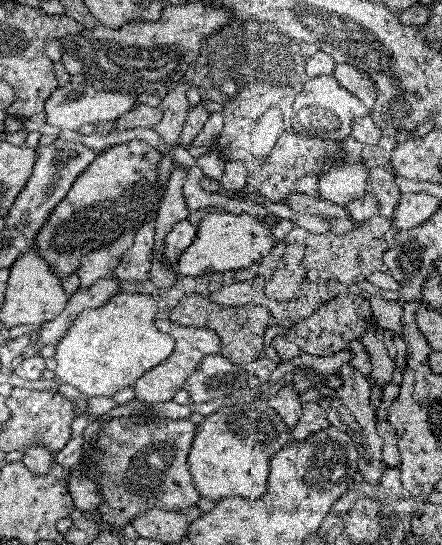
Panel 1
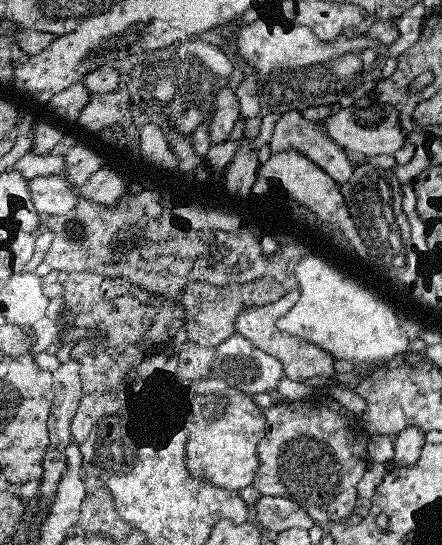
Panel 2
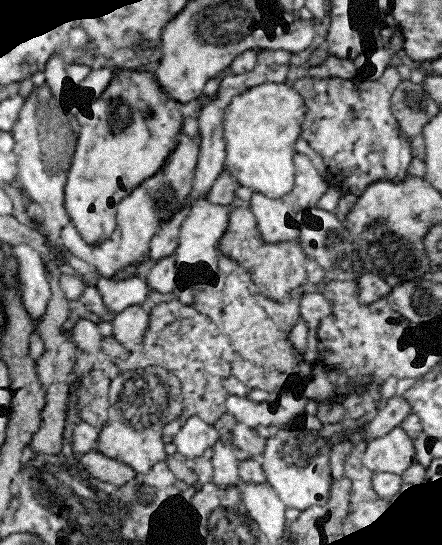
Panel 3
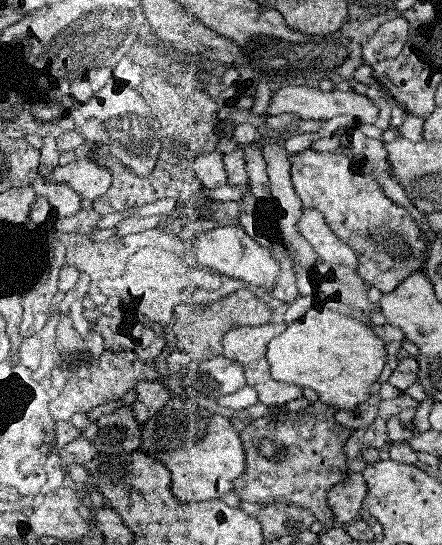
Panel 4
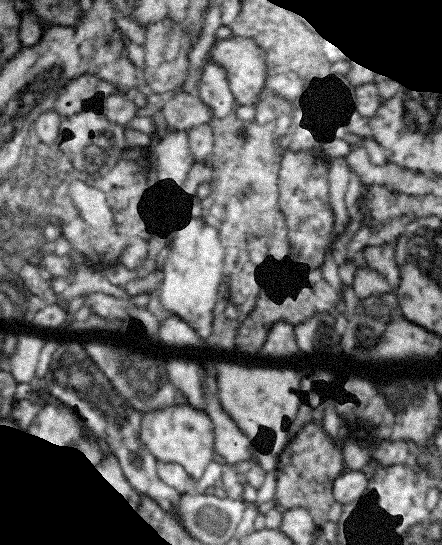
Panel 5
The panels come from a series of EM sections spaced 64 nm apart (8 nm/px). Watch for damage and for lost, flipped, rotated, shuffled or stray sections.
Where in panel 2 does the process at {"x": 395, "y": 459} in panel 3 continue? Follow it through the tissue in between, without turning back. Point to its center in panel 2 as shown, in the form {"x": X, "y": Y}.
{"x": 22, "y": 300}

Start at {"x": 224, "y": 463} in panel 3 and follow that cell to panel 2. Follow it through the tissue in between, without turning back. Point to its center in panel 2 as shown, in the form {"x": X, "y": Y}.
{"x": 102, "y": 186}

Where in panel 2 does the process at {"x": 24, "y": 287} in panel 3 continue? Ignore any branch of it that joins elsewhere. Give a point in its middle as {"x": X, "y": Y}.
{"x": 368, "y": 129}

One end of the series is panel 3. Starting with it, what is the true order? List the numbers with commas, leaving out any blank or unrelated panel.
3, 4, 1, 5, 2

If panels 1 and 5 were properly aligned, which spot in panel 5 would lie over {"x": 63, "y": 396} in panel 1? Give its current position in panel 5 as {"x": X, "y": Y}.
{"x": 293, "y": 445}

